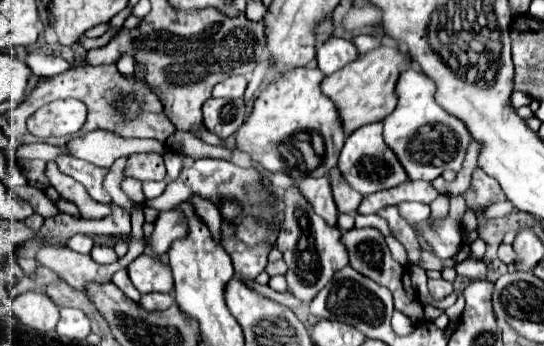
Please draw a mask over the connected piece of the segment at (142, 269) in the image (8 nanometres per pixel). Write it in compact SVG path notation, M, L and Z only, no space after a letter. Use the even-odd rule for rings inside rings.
M140 254L136 260L128 264L126 270L140 294L172 292L174 288L170 266L150 254Z

